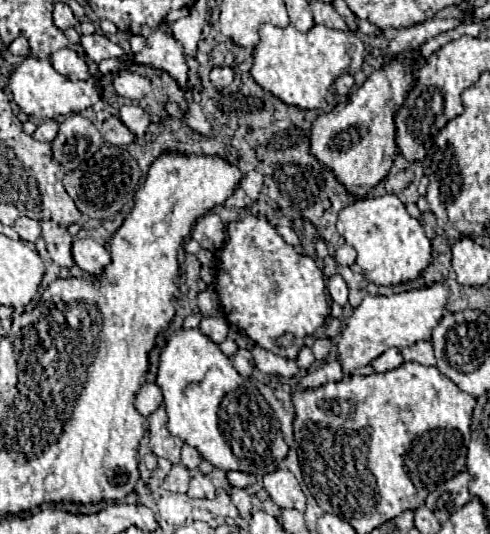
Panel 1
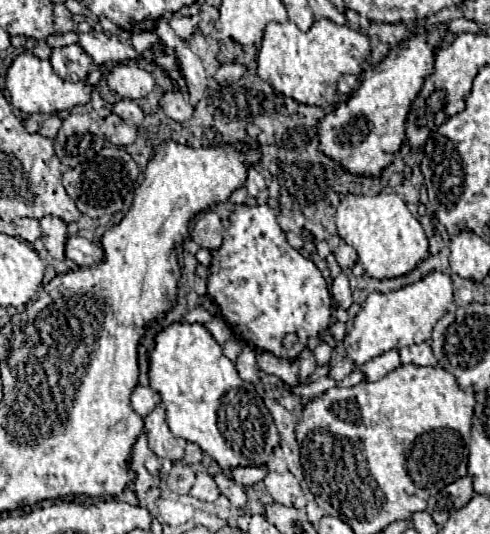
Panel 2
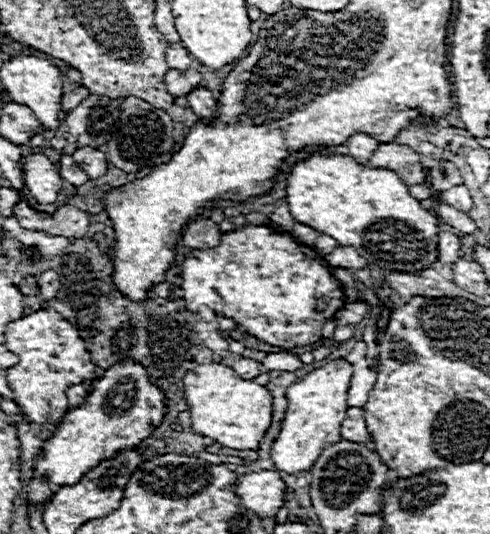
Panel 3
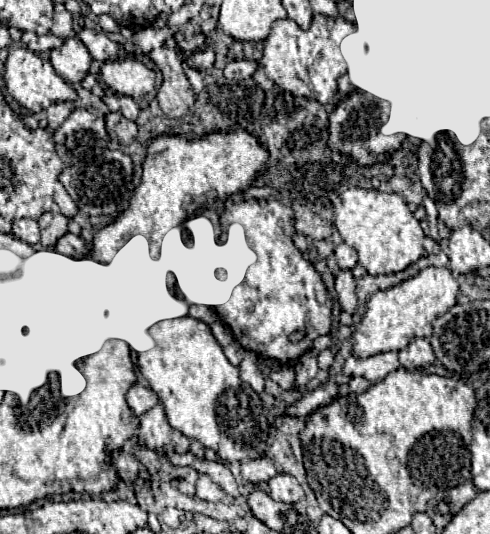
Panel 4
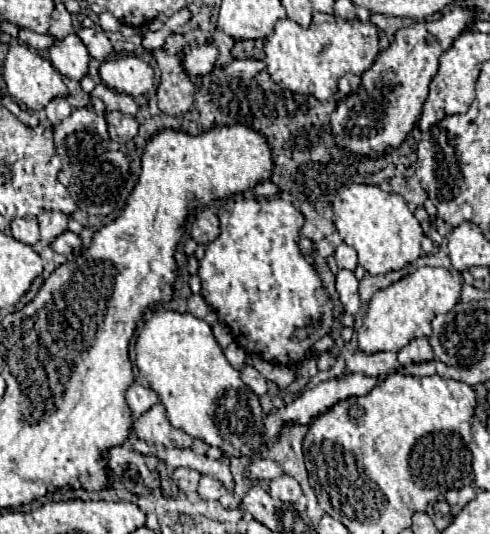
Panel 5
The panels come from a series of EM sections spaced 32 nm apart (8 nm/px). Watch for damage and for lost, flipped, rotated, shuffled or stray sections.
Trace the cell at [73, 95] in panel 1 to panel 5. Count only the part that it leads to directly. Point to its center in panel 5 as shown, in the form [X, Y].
[29, 79]

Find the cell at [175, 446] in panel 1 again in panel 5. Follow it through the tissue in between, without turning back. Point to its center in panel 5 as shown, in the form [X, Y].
[154, 427]

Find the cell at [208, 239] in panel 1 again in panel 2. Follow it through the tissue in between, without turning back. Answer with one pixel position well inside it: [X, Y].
[208, 231]

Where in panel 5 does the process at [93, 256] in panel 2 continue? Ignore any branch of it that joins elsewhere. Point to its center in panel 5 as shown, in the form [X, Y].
[67, 242]

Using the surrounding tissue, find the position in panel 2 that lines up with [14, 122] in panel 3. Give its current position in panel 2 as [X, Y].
[70, 59]

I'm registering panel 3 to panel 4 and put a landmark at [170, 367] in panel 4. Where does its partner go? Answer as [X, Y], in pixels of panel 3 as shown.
[333, 179]

